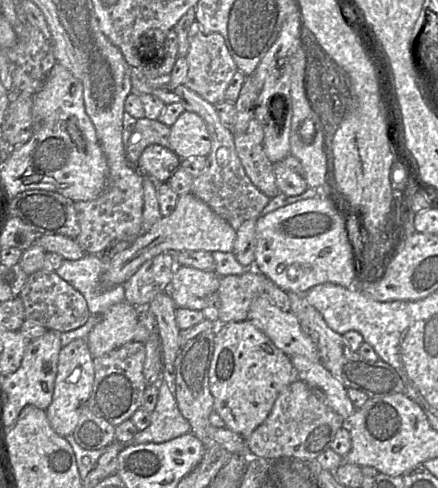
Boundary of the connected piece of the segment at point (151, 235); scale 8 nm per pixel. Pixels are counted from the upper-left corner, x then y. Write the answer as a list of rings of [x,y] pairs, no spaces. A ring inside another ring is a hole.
[[[181,194],[178,198],[175,210],[168,217],[162,217],[151,229],[139,235],[132,245],[122,251],[118,256],[113,256],[111,261],[106,261],[106,270],[100,277],[101,288],[111,289],[117,285],[123,285],[139,268],[153,257],[174,251],[206,251],[232,253],[237,232],[223,218],[217,215],[207,204],[193,194]]]

